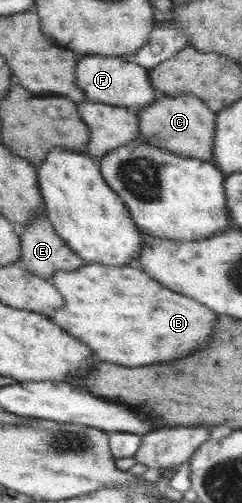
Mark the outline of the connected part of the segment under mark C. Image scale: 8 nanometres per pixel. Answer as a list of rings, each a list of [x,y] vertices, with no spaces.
[[[161,94],[156,101],[150,105],[145,105],[136,112],[139,117],[139,126],[141,139],[152,146],[166,149],[170,153],[178,153],[182,157],[195,157],[205,162],[214,164],[213,149],[216,131],[216,115],[212,110],[200,99],[192,94],[179,95],[172,97],[171,95]]]

